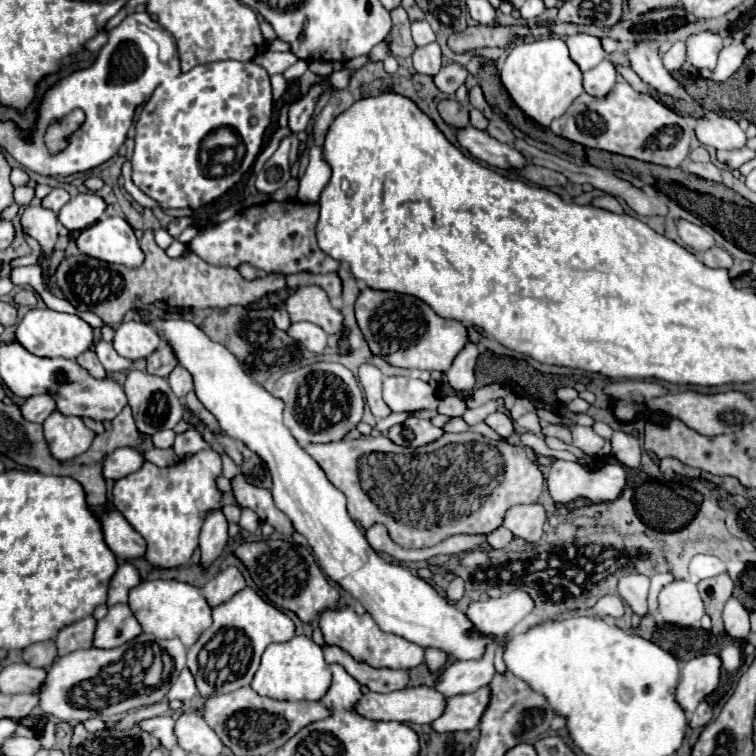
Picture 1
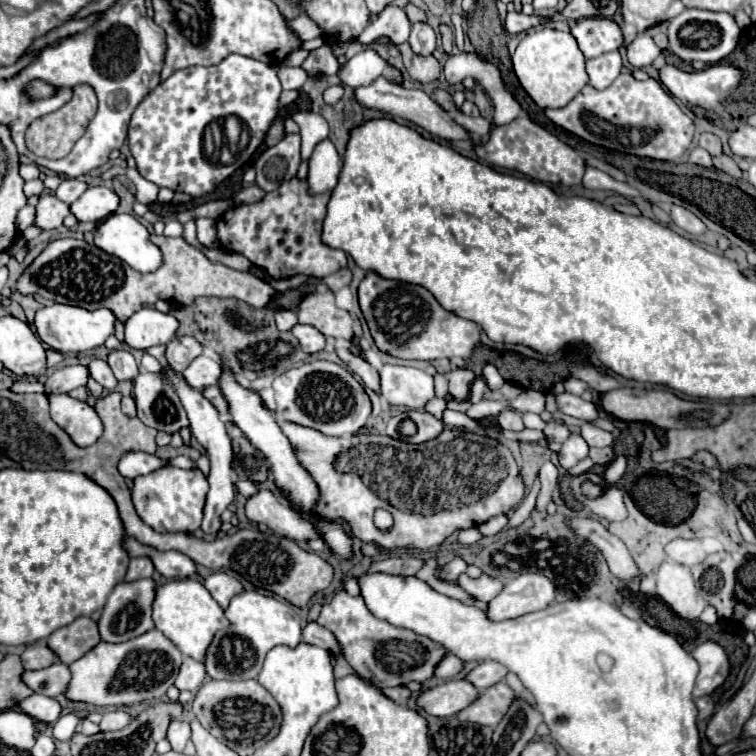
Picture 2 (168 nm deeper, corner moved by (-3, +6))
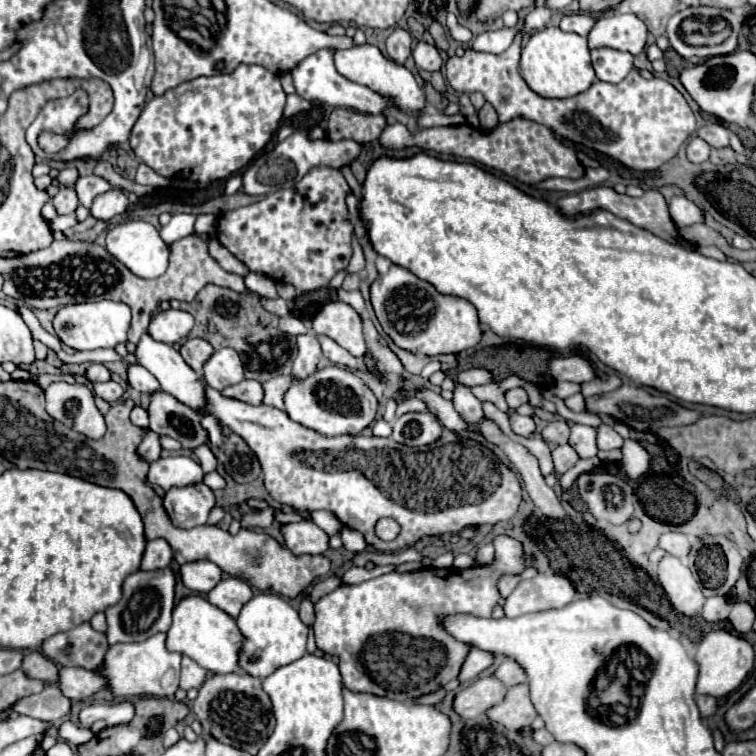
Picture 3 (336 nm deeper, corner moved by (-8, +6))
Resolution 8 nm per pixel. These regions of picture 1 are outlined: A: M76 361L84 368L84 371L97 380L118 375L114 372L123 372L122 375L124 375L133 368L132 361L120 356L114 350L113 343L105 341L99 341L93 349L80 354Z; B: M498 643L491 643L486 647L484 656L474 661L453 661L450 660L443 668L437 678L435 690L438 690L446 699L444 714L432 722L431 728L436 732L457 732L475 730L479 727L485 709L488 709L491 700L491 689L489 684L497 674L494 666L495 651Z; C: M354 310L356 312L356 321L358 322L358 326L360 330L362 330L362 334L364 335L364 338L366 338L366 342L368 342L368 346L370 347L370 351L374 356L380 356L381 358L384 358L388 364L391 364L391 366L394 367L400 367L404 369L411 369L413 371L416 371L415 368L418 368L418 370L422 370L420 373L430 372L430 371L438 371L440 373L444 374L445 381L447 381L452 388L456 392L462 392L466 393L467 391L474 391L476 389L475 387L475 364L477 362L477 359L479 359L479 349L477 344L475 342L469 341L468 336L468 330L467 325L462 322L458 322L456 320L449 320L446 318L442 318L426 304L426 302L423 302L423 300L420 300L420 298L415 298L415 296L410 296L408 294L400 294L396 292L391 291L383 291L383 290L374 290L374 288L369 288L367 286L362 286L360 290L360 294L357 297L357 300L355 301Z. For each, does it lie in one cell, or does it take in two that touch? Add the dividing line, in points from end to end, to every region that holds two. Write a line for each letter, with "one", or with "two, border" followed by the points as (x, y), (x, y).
A: two, border (93, 348), (93, 352), (108, 375)
B: two, border (488, 686), (484, 685), (469, 693), (447, 697)
C: two, border (469, 341), (454, 358), (443, 373)

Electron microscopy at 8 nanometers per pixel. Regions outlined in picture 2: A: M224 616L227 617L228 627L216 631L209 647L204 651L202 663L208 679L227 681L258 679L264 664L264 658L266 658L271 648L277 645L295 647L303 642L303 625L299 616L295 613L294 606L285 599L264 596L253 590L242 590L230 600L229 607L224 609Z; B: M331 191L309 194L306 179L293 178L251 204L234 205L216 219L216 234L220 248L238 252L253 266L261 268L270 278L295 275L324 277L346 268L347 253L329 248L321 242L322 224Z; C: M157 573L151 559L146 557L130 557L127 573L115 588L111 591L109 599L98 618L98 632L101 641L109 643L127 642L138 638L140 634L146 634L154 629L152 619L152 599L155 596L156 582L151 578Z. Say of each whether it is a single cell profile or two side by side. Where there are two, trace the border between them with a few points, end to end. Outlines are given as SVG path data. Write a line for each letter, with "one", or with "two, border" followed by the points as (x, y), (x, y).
A: one
B: one
C: two, border (150, 578), (136, 580), (122, 581)

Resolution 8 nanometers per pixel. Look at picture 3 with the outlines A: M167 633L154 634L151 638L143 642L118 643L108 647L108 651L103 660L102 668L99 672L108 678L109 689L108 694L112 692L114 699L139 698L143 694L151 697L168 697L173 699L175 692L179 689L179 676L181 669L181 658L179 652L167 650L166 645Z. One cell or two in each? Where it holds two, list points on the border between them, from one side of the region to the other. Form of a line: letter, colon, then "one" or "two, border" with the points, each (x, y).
A: one

